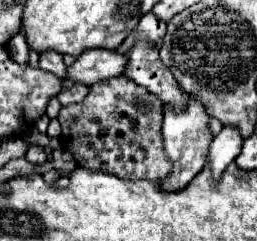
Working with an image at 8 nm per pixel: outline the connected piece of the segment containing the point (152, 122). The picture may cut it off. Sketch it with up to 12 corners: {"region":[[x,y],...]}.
{"region":[[125,76],[63,106],[61,146],[123,180],[169,172],[161,102]]}

